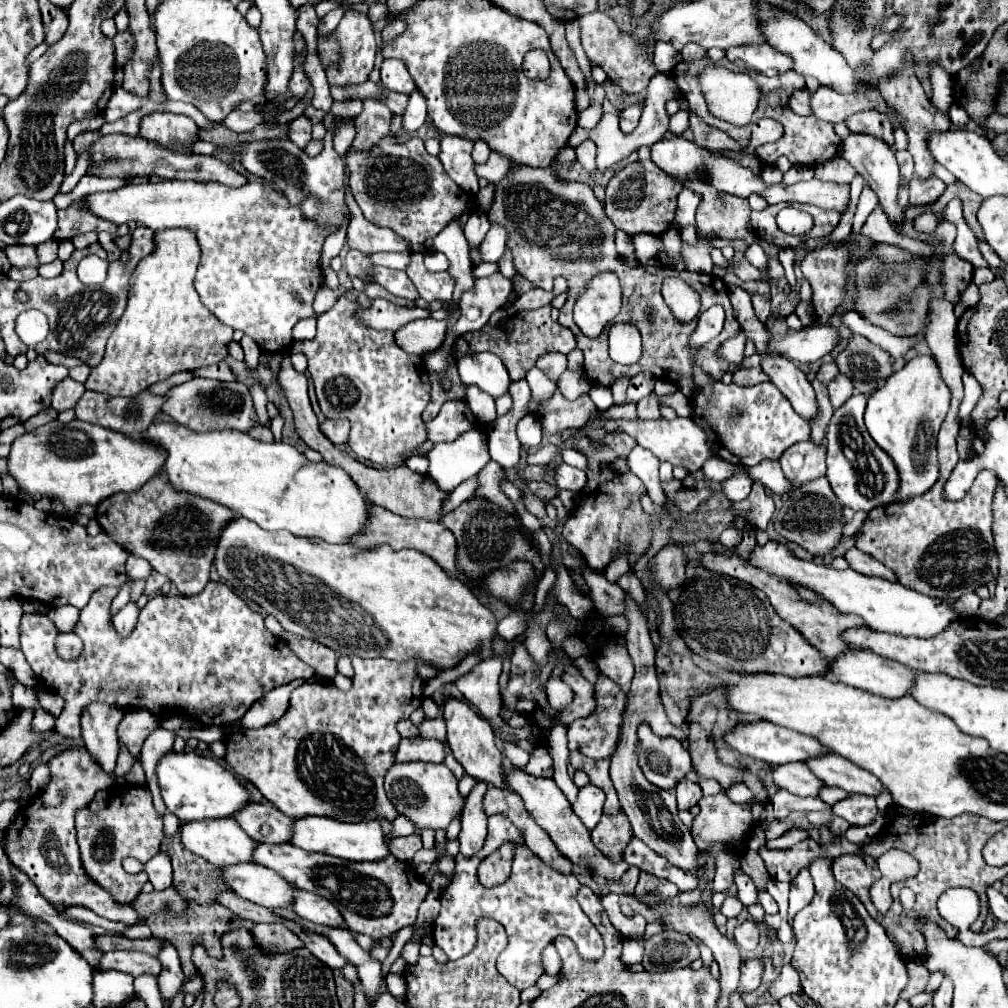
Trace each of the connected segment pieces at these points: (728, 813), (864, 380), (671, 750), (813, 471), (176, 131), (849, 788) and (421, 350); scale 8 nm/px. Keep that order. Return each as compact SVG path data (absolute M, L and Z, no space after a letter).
M726 794L704 796L700 802L700 814L694 818L692 836L700 850L712 844L728 844L732 840L742 842L738 846L745 851L745 838L750 832L750 802L734 804Z
M852 334L846 348L836 356L836 366L862 394L874 390L874 382L892 374L892 358L860 334Z
M646 724L638 728L640 768L644 776L662 790L674 790L680 780L692 772L690 754L676 738L662 738L650 732Z
M802 442L788 448L780 458L786 480L792 490L800 488L810 480L818 480L826 476L826 444Z
M150 112L140 118L140 136L160 144L192 142L196 140L198 126L190 116L172 112Z
M830 752L830 754L820 754L814 758L806 760L806 766L828 786L838 786L846 792L854 792L854 794L868 794L868 796L876 796L878 792L882 792L882 784L878 782L878 778L862 768L858 768L856 764L852 764L850 760Z
M422 318L408 322L396 332L396 342L410 354L426 354L436 350L444 342L448 319L434 320L434 318Z

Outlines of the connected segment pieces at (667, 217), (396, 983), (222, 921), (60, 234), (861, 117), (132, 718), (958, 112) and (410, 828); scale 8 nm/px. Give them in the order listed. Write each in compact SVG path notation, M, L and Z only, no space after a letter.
M652 160L632 162L608 182L604 210L606 216L614 222L614 226L624 230L628 236L634 236L638 232L662 234L672 226L676 212L676 196L682 188L684 184L680 180L666 176L666 172L662 172Z
M388 974L386 976L386 984L388 984L388 990L398 996L400 1000L406 1002L406 982L404 982L404 976L402 974Z
M210 900L206 904L198 904L198 908L190 908L188 914L184 916L174 916L174 914L154 914L150 918L146 918L146 924L148 928L152 930L152 936L154 938L160 938L160 940L170 940L176 948L178 948L178 954L180 954L180 960L182 960L182 970L184 970L184 982L192 980L196 976L196 970L192 966L192 948L196 944L202 944L206 948L206 952L214 958L222 956L222 946L220 946L220 936L224 932L228 932L230 928L238 928L238 924L246 924L246 928L252 928L252 922L244 922L244 920L238 920L238 916L234 916L228 908L218 908L214 910L214 904L210 904Z
M78 200L74 204L70 204L66 210L58 210L58 228L54 238L56 240L66 240L66 238L74 238L76 234L82 232L102 232L108 230L110 224L108 220L98 220L96 216L90 216L90 212L82 212L82 208L78 208Z
M876 110L868 112L856 112L846 118L846 126L850 132L860 132L860 134L870 134L886 144L894 144L894 132L890 128L890 122L886 120L884 114L878 114Z
M126 712L118 726L118 740L132 756L138 756L144 738L158 726L158 718L150 712Z
M958 104L950 106L950 118L952 118L952 124L958 126L958 128L962 128L968 122L968 116L966 116L964 108L958 108Z
M398 816L398 818L394 818L394 822L392 822L392 832L390 834L386 834L386 844L390 844L394 838L398 838L399 836L410 836L412 832L414 832L414 824L410 824L410 820L406 820L406 816Z

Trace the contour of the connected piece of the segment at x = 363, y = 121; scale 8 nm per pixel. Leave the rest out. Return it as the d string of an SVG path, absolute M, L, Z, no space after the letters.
M366 100L362 114L354 118L356 138L352 146L358 150L372 148L382 136L390 134L390 118L392 118L392 112L386 106L374 100Z

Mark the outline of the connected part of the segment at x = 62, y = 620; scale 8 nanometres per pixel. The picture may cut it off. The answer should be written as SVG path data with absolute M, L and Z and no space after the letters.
M58 606L58 608L50 608L48 610L48 618L62 630L62 632L70 632L78 620L80 610L74 606Z

